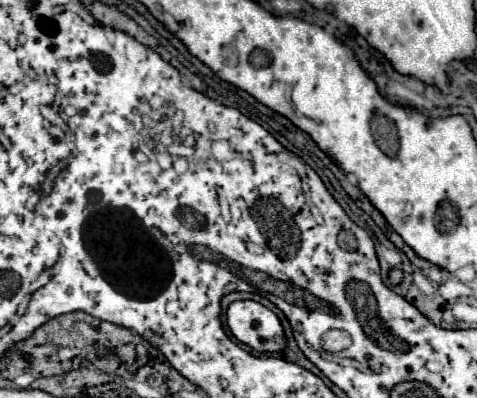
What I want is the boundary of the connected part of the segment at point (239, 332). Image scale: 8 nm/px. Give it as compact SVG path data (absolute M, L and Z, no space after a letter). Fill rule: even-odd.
M237 300L227 308L231 334L257 352L279 352L285 346L285 332L275 312L253 300Z

